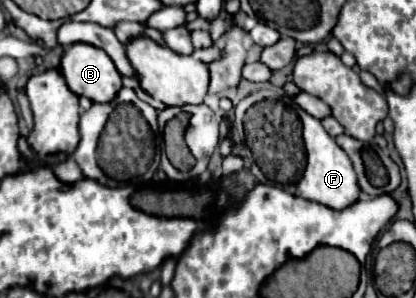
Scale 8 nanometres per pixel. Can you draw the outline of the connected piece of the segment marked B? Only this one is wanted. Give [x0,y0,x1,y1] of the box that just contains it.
[59,43,121,103]

